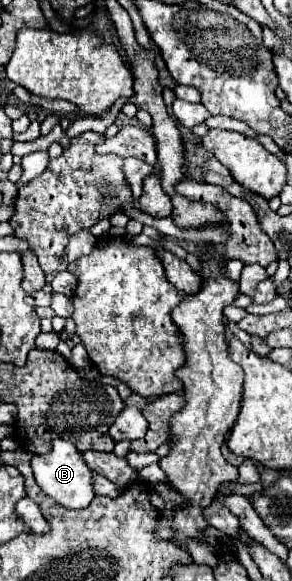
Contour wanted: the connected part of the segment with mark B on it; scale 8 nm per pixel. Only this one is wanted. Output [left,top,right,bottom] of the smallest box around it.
[31,440,95,510]

